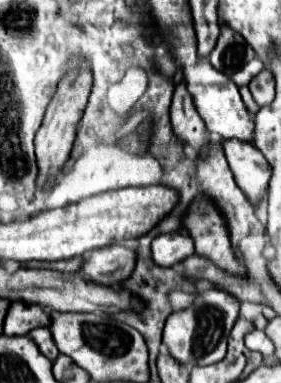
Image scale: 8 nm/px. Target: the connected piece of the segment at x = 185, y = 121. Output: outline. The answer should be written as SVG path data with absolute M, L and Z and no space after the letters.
M178 84L174 98L172 98L172 108L170 108L170 118L172 118L172 128L174 134L184 140L186 144L196 148L196 154L202 152L208 144L208 134L206 126L196 112L196 106L192 104L192 96L186 90L186 84Z

